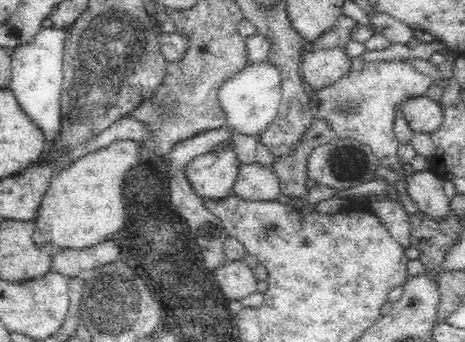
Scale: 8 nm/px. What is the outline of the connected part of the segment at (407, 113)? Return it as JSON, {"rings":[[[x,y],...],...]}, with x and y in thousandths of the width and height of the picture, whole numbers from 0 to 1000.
{"rings":[[[901,281],[869,295],[860,310],[860,339],[869,339],[886,383],[925,392],[940,383],[955,345],[955,310],[918,281]]]}

